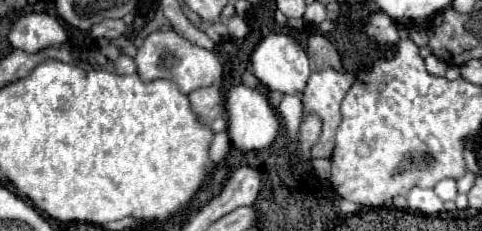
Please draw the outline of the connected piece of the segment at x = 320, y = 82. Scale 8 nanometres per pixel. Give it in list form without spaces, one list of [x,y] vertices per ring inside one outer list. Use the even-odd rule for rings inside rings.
[[[335,70],[315,72],[309,78],[301,94],[303,114],[317,114],[317,118],[323,122],[321,136],[311,148],[311,158],[331,158],[335,146],[335,132],[341,124],[339,106],[353,84],[353,78],[353,74]]]

